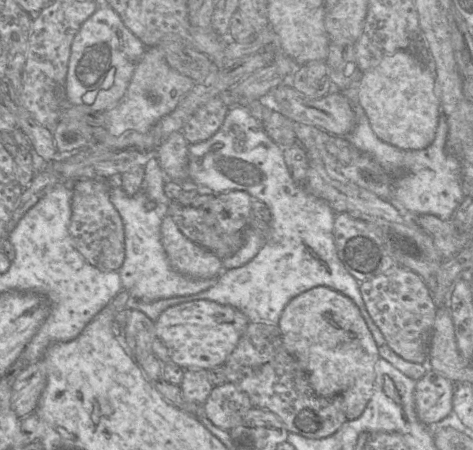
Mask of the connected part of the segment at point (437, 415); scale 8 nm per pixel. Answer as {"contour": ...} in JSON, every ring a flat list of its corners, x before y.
{"contour":[[432,369,416,382,415,408,426,425,440,422,453,412,455,383]]}

